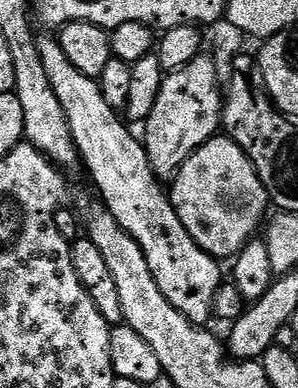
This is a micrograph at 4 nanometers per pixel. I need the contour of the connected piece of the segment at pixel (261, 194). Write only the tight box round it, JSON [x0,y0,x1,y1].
[168,135,268,259]

